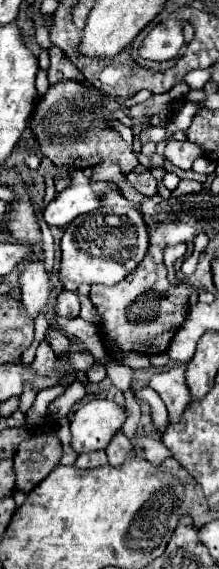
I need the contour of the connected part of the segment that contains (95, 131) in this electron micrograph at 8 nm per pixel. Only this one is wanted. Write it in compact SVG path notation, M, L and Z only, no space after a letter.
M61 81L47 89L43 99L37 101L35 113L29 121L29 129L39 141L39 149L45 157L49 157L55 165L71 165L71 167L93 167L107 159L115 159L121 163L123 143L115 129L107 125L109 119L117 119L115 113L123 111L129 115L129 107L125 107L119 99L111 99L101 91L93 89L89 83L81 81Z

